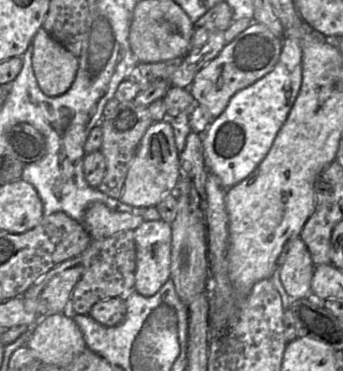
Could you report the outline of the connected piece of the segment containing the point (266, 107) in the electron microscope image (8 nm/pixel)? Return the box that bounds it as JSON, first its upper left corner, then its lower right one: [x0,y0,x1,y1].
[203,36,302,188]

